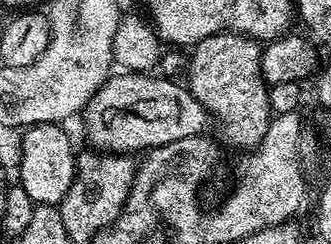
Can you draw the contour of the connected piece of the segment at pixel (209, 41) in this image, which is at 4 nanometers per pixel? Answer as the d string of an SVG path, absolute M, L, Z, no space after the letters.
M224 32L212 34L205 40L194 43L191 54L191 67L187 70L186 85L191 95L206 108L208 115L215 118L223 127L219 134L231 146L243 146L239 148L254 148L265 136L267 124L271 121L271 105L269 104L268 85L263 81L260 60L263 58L263 46L254 38L245 34L232 34Z

